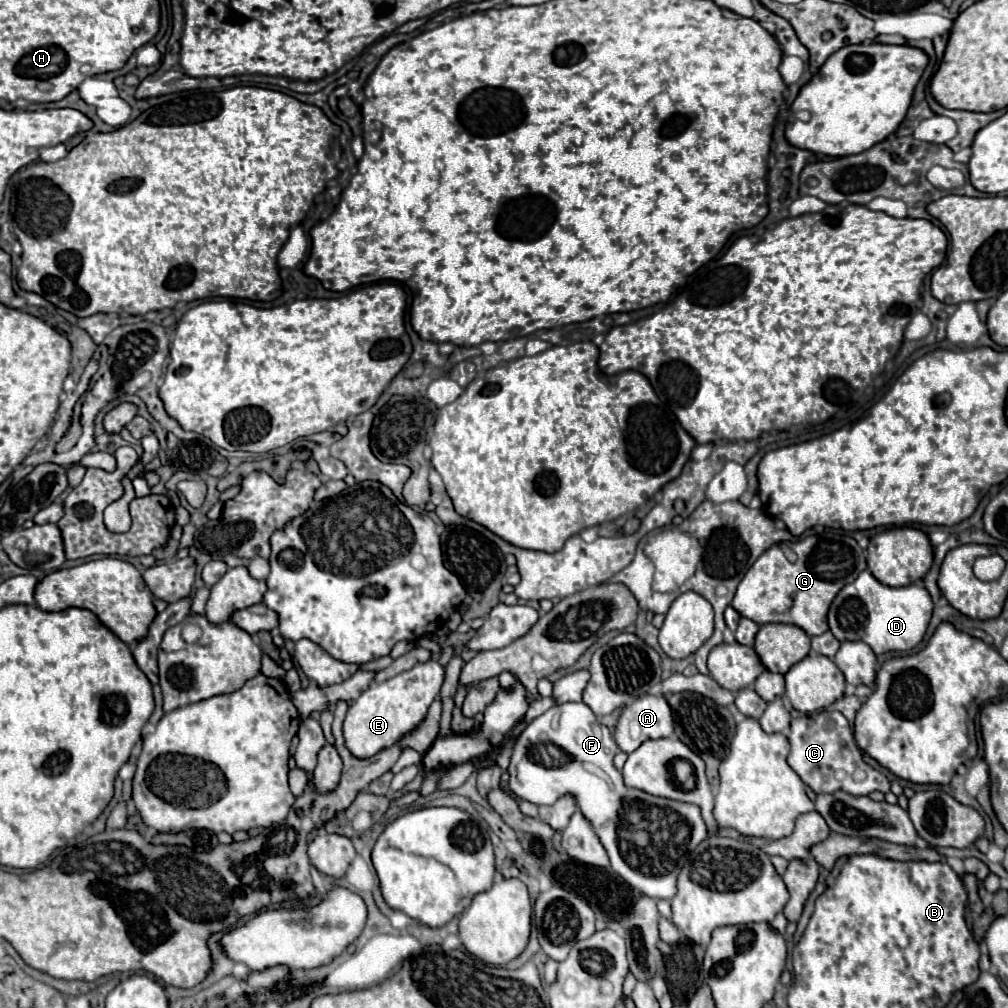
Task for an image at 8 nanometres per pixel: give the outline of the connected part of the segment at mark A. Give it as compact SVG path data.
M640 696L630 706L622 708L614 740L626 754L634 752L646 740L670 738L674 734L672 710L664 696Z

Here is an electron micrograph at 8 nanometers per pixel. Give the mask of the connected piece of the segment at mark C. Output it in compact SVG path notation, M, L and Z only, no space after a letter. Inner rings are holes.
M824 710L794 718L788 740L790 740L788 764L796 770L802 782L814 794L834 794L838 790L844 790L846 794L852 796L866 796L874 790L880 790L884 794L890 792L888 778L864 762L862 752L854 742L850 724L840 712Z

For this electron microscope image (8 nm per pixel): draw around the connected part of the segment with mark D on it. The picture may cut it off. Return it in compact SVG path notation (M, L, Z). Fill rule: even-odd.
M864 570L852 584L846 584L836 594L828 612L828 626L836 640L862 640L874 650L874 654L908 652L922 642L933 608L926 588L916 584L890 588L880 584L868 570Z

